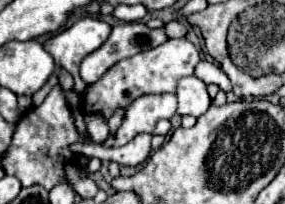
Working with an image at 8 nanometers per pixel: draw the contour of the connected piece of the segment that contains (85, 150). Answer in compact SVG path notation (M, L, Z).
M139 133L135 135L127 145L107 149L100 144L76 143L70 147L75 155L87 155L90 158L98 158L101 161L115 161L119 165L141 165L147 161L151 153L151 135L149 133Z

